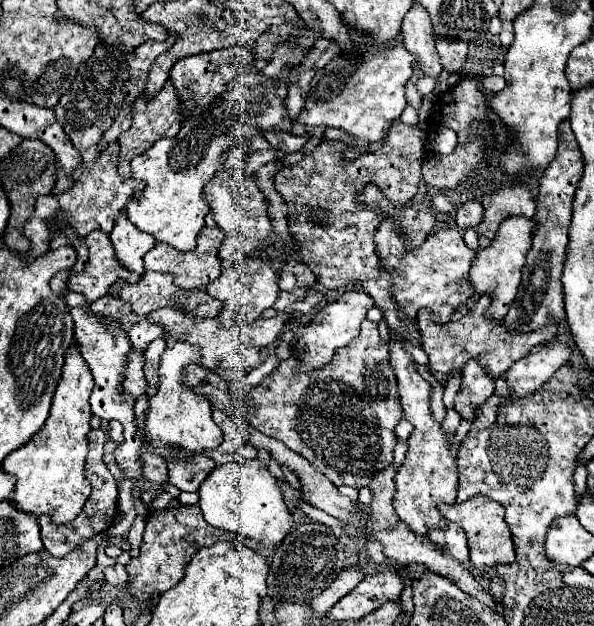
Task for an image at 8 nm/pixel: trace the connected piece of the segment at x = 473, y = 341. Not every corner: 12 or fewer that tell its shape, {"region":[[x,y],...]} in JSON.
{"region":[[492,294],[460,320],[436,324],[418,310],[428,368],[446,382],[466,360],[482,358],[498,378],[558,324],[518,334],[486,316]]}

